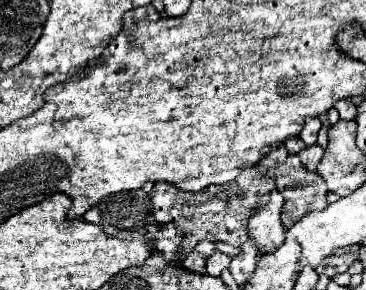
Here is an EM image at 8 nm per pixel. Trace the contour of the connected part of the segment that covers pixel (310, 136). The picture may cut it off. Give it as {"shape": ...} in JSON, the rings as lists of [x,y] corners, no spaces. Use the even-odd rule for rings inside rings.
{"shape":[[[314,118],[314,120],[306,120],[306,124],[304,124],[302,132],[300,132],[300,138],[304,140],[304,144],[308,144],[308,146],[316,144],[316,136],[318,136],[320,128],[322,128],[322,122],[320,122],[320,118]]]}

